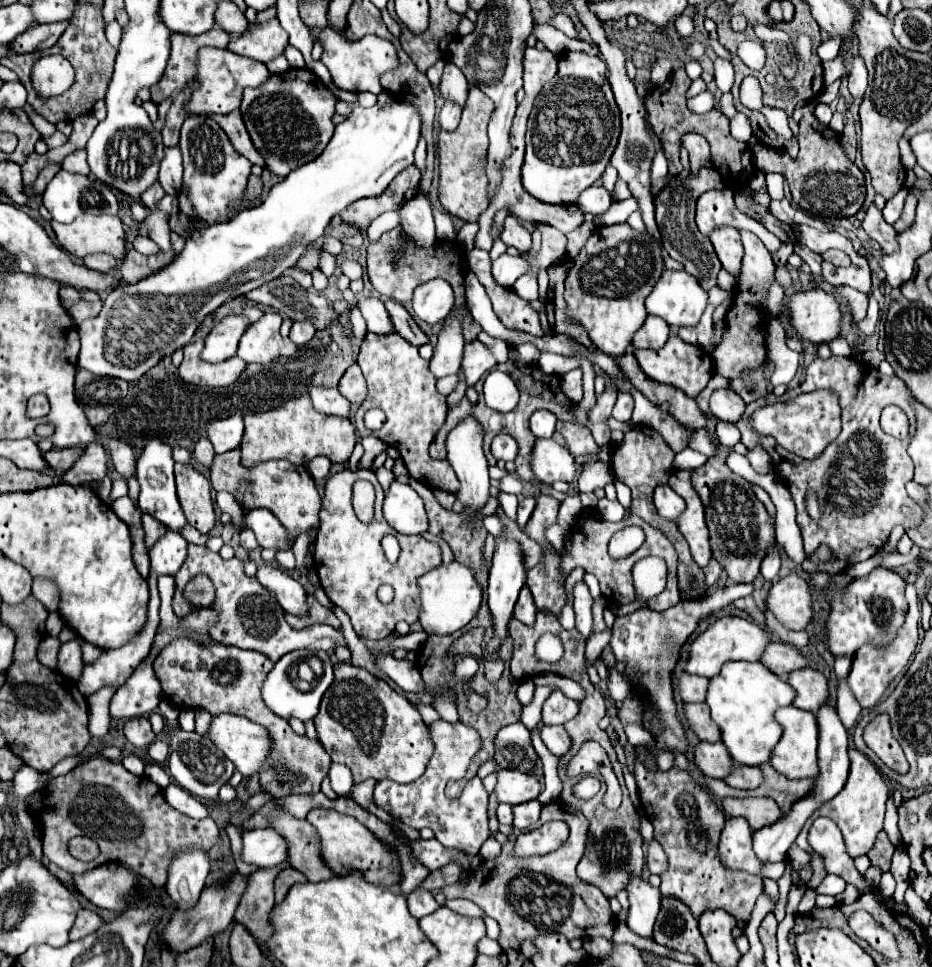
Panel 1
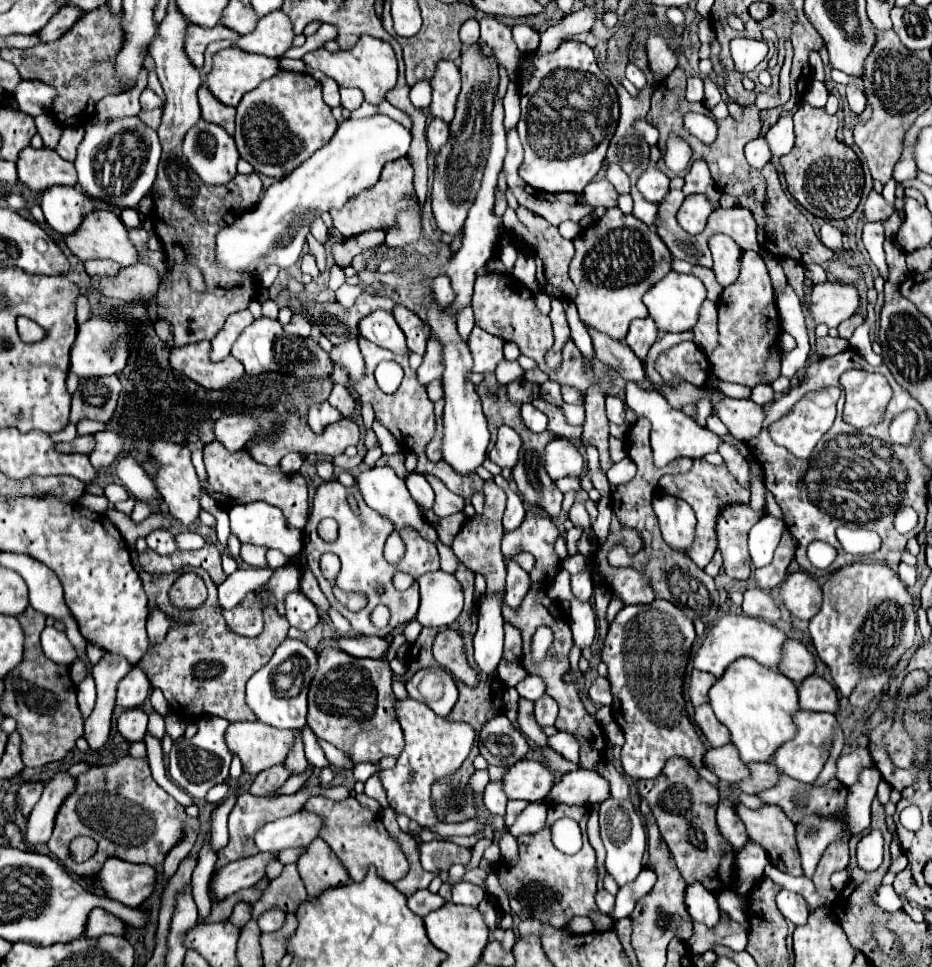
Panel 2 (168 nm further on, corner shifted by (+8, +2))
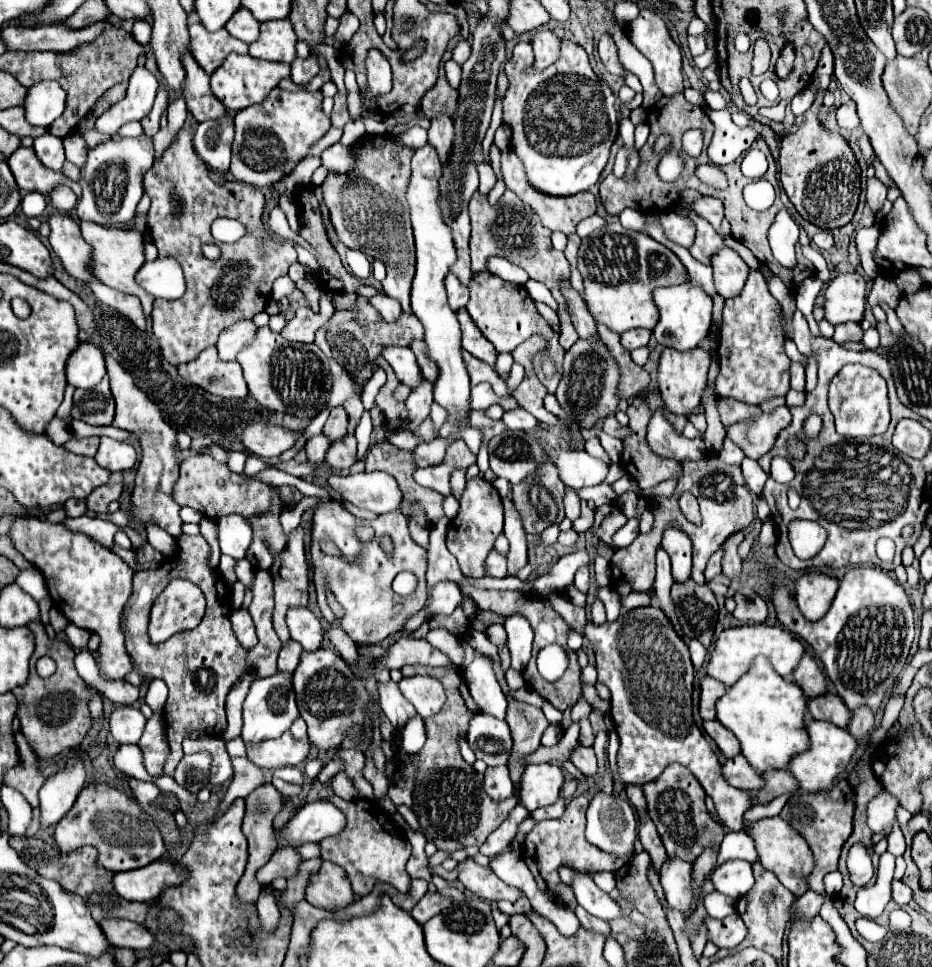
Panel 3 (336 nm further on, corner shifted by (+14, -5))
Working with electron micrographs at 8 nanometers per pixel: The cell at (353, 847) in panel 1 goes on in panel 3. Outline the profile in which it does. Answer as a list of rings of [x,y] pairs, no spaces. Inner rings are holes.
[[[327,796],[325,800],[329,800],[331,804],[335,804],[343,814],[345,814],[345,830],[333,838],[325,838],[319,846],[321,846],[321,858],[323,860],[331,860],[335,864],[339,864],[353,886],[353,892],[357,896],[365,896],[373,890],[375,882],[387,882],[391,886],[395,886],[399,892],[407,892],[411,878],[405,870],[405,864],[411,856],[411,844],[407,842],[405,832],[389,818],[389,814],[367,798],[361,800],[351,800],[345,802],[339,796]]]

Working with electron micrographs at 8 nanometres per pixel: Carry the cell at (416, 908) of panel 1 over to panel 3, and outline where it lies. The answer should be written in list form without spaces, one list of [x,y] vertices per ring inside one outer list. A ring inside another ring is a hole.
[[[427,892],[427,894],[415,904],[415,908],[411,910],[411,916],[413,916],[419,924],[425,924],[429,918],[433,918],[435,914],[439,914],[439,912],[445,910],[447,906],[451,906],[451,902],[449,902],[447,898],[443,898],[439,892],[437,892],[437,894]]]

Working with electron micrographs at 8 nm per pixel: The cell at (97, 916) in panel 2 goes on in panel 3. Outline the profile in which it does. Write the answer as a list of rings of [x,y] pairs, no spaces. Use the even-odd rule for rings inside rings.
[[[113,918],[113,920],[101,920],[99,926],[111,946],[141,950],[141,948],[149,948],[153,944],[153,934],[137,922]]]

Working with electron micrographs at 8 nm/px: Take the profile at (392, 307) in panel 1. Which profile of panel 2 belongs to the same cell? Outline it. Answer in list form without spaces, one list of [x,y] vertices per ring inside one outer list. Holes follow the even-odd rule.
[[[397,305],[393,311],[399,327],[403,329],[405,337],[407,337],[407,345],[413,353],[419,353],[421,357],[425,355],[427,349],[427,339],[429,339],[429,325],[423,323],[413,311],[409,311],[403,305]]]

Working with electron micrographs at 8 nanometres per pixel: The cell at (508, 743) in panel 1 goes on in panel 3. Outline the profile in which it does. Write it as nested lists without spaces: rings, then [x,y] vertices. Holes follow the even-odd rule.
[[[477,714],[471,720],[467,742],[475,756],[487,766],[503,766],[511,756],[509,726],[491,714]]]

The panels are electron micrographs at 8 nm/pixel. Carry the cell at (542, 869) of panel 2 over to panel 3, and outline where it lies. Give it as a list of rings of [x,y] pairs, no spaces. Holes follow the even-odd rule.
[[[575,796],[567,804],[567,810],[559,820],[543,820],[535,826],[535,830],[531,834],[527,834],[525,850],[523,850],[523,858],[525,858],[533,878],[537,882],[539,890],[543,894],[547,894],[551,900],[557,900],[559,904],[569,908],[571,912],[575,912],[577,902],[575,902],[571,886],[563,884],[559,878],[561,866],[569,866],[579,872],[591,872],[591,870],[615,872],[615,870],[619,870],[617,862],[613,862],[613,858],[609,858],[609,854],[597,850],[597,846],[587,842],[587,838],[585,838],[585,810],[587,810],[587,806],[589,806],[589,800],[585,796]]]

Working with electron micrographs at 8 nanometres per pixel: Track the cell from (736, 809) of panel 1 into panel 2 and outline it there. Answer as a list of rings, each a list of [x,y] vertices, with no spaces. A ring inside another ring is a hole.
[[[739,803],[737,813],[747,827],[749,839],[765,847],[777,869],[789,875],[803,875],[799,849],[795,847],[795,823],[779,807],[763,805],[753,811]]]

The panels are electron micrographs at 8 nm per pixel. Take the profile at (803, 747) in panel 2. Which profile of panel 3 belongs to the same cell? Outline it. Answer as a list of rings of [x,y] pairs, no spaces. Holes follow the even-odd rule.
[[[807,720],[805,722],[805,732],[809,736],[809,748],[801,754],[795,754],[789,760],[787,770],[799,782],[801,790],[807,790],[807,792],[827,790],[833,784],[833,780],[851,762],[851,756],[857,750],[857,740],[847,730],[843,730],[839,726],[833,726],[831,722],[819,722],[819,720]]]

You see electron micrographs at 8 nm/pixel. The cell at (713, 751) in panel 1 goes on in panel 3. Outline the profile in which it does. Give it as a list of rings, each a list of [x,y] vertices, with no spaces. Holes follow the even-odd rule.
[[[739,754],[737,758],[725,760],[721,772],[723,772],[723,778],[725,778],[731,786],[735,786],[735,788],[739,788],[739,790],[757,792],[757,790],[761,788],[761,774],[755,772],[741,754]]]

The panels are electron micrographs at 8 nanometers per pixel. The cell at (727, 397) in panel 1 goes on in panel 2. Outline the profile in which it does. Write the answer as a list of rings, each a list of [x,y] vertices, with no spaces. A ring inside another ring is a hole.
[[[725,397],[723,401],[719,401],[715,405],[715,409],[735,439],[747,443],[749,439],[753,439],[755,435],[761,433],[765,411],[761,405],[753,403],[751,399]]]

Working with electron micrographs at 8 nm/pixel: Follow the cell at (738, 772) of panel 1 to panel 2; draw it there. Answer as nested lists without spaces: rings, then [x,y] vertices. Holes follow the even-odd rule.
[[[751,763],[749,771],[751,777],[739,783],[739,789],[749,795],[757,795],[759,791],[775,787],[775,781],[779,781],[781,775],[773,763]]]

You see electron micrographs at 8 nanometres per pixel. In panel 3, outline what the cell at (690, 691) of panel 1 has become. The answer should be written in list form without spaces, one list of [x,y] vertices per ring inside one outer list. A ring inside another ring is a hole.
[[[709,676],[701,680],[701,694],[699,694],[699,714],[703,720],[715,720],[715,702],[725,694],[725,686]]]

